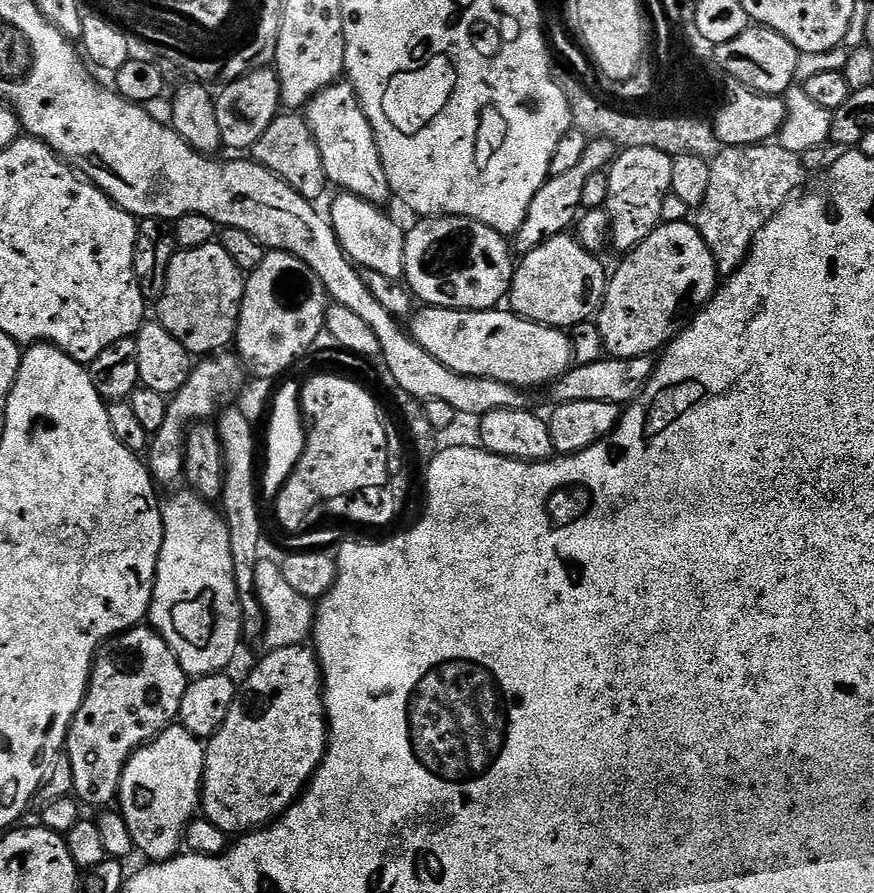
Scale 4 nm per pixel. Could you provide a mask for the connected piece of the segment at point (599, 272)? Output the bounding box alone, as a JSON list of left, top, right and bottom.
[510,235,609,330]

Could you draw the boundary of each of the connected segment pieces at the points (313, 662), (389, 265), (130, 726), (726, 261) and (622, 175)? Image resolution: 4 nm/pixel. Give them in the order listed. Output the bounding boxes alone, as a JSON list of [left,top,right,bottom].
[[202,644,328,834],[330,194,406,281],[66,626,190,810],[694,142,805,277],[606,146,672,254]]

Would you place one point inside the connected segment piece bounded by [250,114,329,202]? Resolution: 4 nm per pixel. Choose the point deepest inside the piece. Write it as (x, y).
(289, 149)

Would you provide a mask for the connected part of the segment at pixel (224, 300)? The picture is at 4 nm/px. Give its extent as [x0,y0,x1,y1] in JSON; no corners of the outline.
[158,242,245,358]

